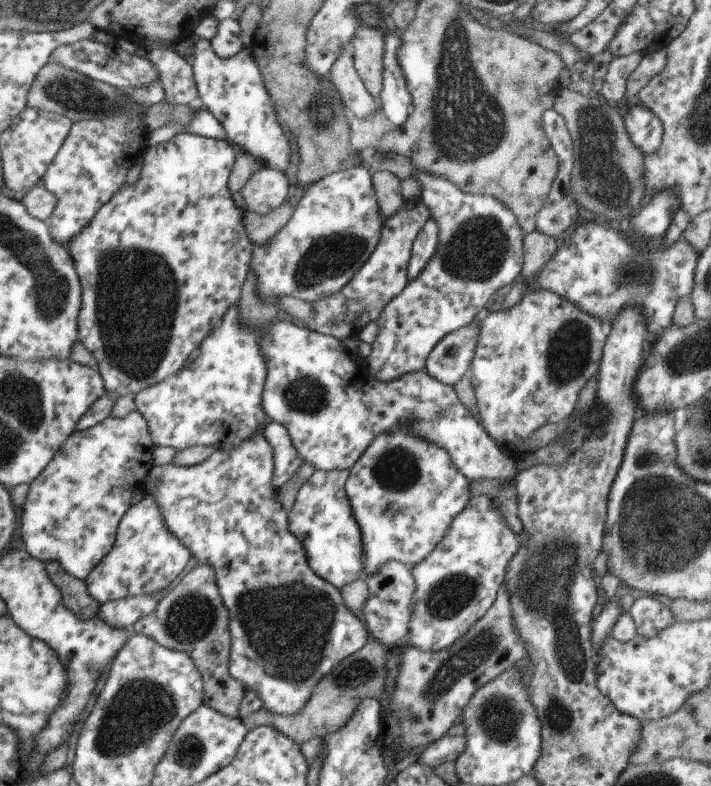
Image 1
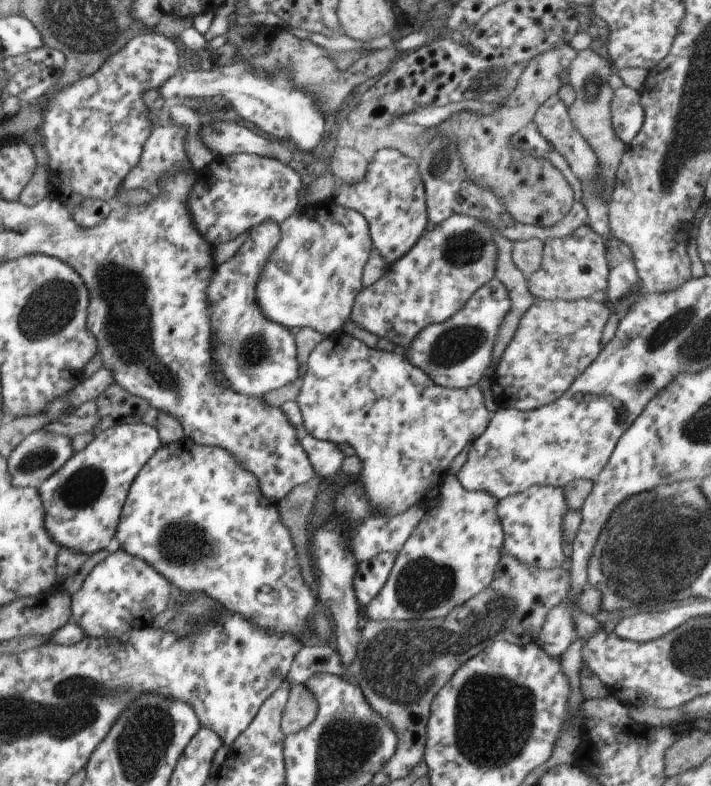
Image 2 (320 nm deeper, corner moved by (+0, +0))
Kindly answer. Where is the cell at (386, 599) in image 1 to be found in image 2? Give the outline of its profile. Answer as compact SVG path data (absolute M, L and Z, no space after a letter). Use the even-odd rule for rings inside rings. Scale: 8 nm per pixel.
M380 552L366 561L359 561L352 578L356 601L364 608L386 582L396 553Z

